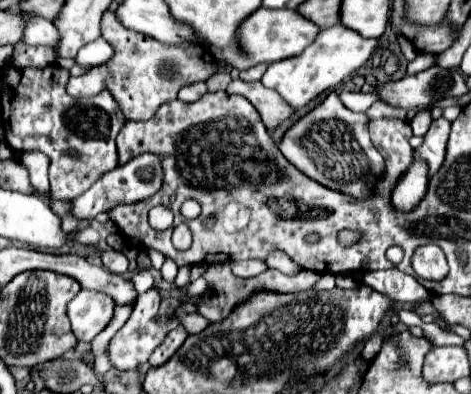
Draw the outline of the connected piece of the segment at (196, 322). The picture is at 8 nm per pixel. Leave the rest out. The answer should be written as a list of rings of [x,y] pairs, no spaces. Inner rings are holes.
[[[177,313],[177,317],[181,319],[183,327],[189,331],[189,333],[201,333],[209,323],[205,321],[205,317],[201,317],[199,313]]]

